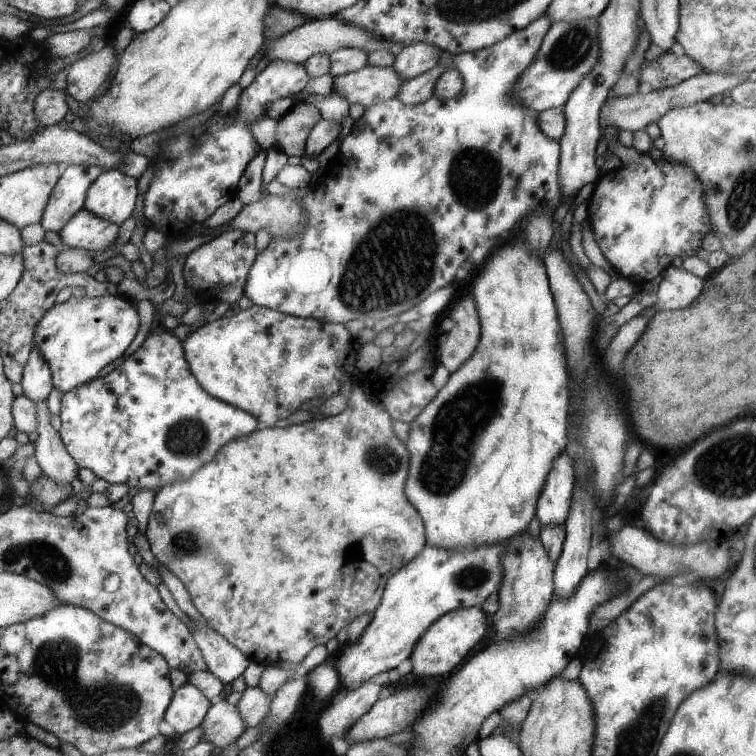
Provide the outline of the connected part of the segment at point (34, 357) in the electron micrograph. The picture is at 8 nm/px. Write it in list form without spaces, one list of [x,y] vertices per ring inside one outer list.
[[[37,347],[30,351],[20,382],[24,391],[23,395],[33,402],[46,399],[53,387],[49,366],[39,352]]]

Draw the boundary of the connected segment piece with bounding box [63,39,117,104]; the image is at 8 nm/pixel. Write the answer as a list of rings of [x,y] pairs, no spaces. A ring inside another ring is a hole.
[[[108,39],[107,44],[97,51],[73,62],[69,66],[68,76],[65,76],[65,89],[69,96],[79,104],[88,103],[113,67],[116,57],[115,48]]]

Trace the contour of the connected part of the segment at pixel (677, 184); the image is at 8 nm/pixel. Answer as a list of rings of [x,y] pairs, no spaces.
[[[605,125],[601,130],[607,152],[615,160],[615,170],[601,172],[594,182],[592,194],[587,200],[587,220],[603,257],[621,278],[638,290],[649,280],[653,280],[659,272],[665,272],[665,266],[672,264],[673,258],[683,259],[694,255],[695,250],[700,248],[701,238],[710,233],[710,223],[707,223],[700,185],[682,163],[669,163],[663,158],[654,162],[649,154],[643,155],[632,146],[622,146],[617,140],[619,130],[615,125]]]

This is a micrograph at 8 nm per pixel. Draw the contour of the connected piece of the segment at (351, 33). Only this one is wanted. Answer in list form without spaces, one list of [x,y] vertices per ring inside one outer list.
[[[333,18],[326,20],[311,19],[302,26],[291,30],[283,37],[269,41],[267,52],[261,65],[273,59],[282,59],[283,61],[302,64],[313,54],[324,53],[328,56],[331,52],[342,47],[356,47],[362,49],[367,54],[378,49],[385,49],[393,56],[399,54],[403,48],[395,44],[385,43],[380,37],[365,33],[359,28],[338,24]]]

